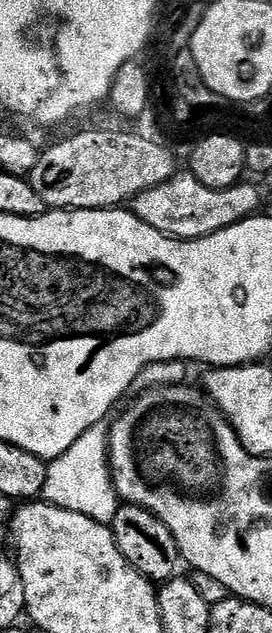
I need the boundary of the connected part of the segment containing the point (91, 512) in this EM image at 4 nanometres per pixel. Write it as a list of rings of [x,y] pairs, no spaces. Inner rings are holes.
[[[101,421],[82,432],[78,440],[70,448],[66,448],[66,452],[62,452],[62,456],[47,463],[48,475],[42,491],[43,501],[49,506],[78,512],[95,522],[111,524],[120,511],[122,502],[116,493],[116,485],[112,482],[112,468],[108,464],[109,433],[109,423]]]

